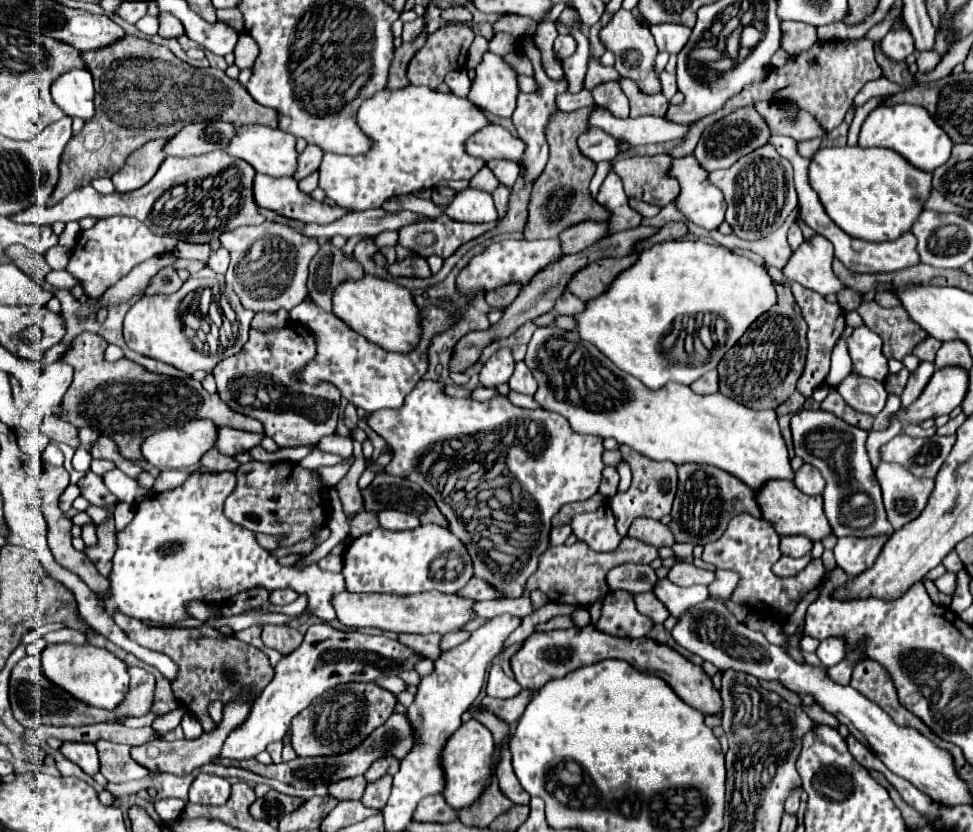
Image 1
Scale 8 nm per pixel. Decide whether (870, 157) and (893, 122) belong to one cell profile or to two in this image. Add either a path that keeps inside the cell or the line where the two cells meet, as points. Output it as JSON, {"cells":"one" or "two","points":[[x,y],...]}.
{"cells":"two","points":[[858,145],[862,146],[862,148],[889,148],[891,151],[898,152],[903,159],[907,160],[907,163],[912,164],[919,171],[932,173]]}

